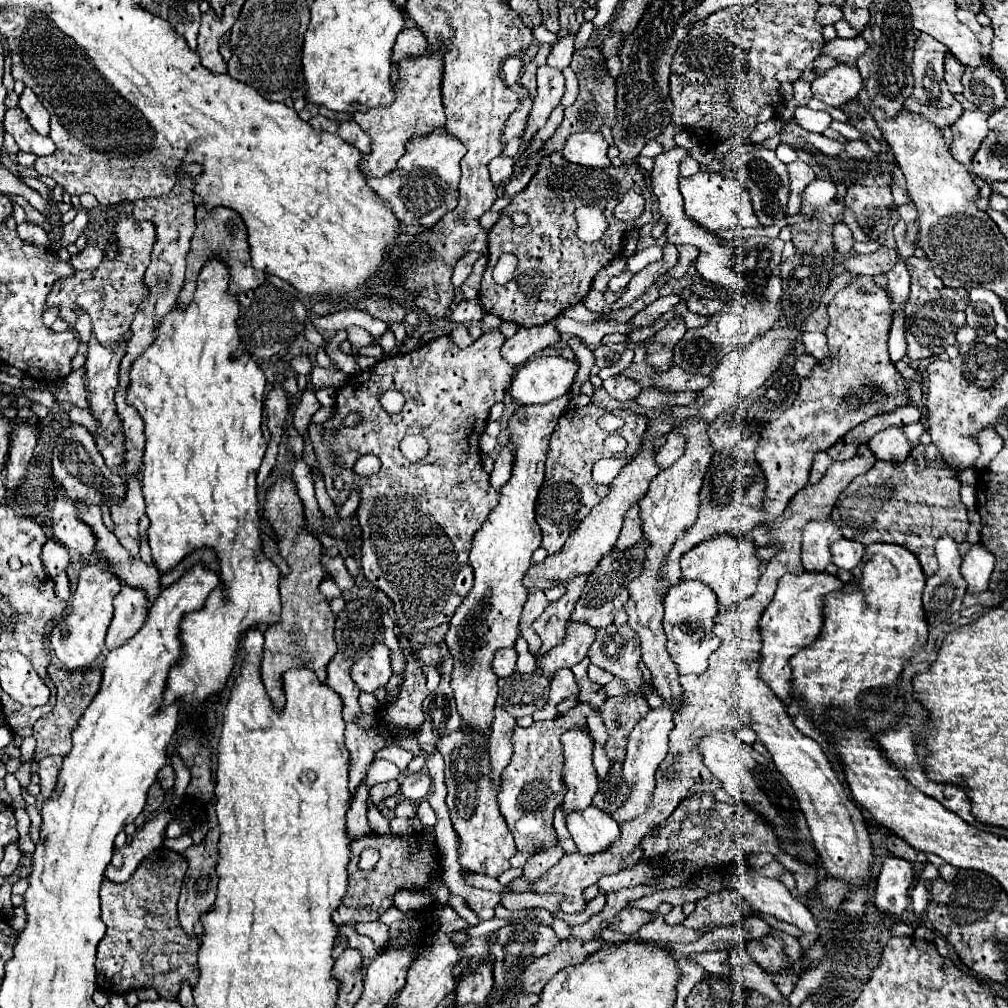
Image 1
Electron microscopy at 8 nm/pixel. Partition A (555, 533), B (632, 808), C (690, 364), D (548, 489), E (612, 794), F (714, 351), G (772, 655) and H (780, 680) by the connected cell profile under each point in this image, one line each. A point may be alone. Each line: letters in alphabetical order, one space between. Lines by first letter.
A D
B
C F
E
G H

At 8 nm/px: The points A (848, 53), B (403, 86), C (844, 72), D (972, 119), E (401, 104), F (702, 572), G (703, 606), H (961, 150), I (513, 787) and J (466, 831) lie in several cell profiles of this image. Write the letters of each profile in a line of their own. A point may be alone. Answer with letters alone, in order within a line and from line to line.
A
B E
C
D H
F
G
I
J

